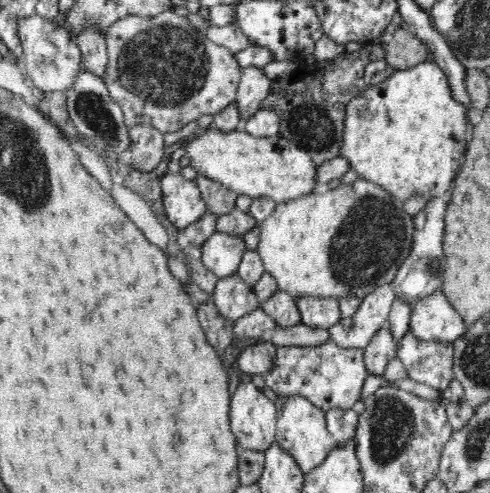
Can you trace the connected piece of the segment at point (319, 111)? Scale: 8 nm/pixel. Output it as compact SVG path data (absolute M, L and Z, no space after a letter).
M376 39L363 44L359 52L345 52L332 60L301 64L291 74L281 73L271 80L268 96L262 108L278 113L279 136L292 141L305 150L316 167L339 156L342 133L344 132L344 106L356 94L364 90L362 72L371 61L384 59L382 46L376 48Z

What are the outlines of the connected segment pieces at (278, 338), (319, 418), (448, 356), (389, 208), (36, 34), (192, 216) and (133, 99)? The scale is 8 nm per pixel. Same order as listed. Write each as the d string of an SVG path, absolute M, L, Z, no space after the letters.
M300 323L283 329L274 328L268 338L277 346L316 346L330 340L327 329Z
M278 395L275 405L277 408L276 441L280 442L282 449L288 450L288 453L296 458L296 463L301 470L308 474L308 471L320 466L334 447L325 412L304 398L304 395Z
M410 330L398 338L397 357L403 362L407 376L416 382L428 384L440 392L446 390L450 381L454 379L453 354L453 342L424 341Z
M359 177L352 183L343 183L337 188L328 189L323 193L312 192L285 203L278 203L275 211L259 224L259 229L260 236L257 251L260 253L260 257L262 257L265 271L270 273L270 276L274 277L274 281L278 283L278 289L288 291L294 298L312 295L322 298L335 298L336 300L345 294L363 299L377 286L384 283L392 283L402 265L402 261L409 255L414 232L413 216L403 209L402 205L396 200L396 197L375 182L370 182L362 177Z
M34 14L17 19L17 36L21 40L27 76L31 78L35 88L44 93L60 90L66 92L74 84L83 67L82 56L76 39L71 38L64 27Z
M181 147L171 152L166 176L161 180L167 219L178 229L196 222L208 210L196 181L184 178L179 172L180 158L185 154L186 149Z
M174 10L162 12L152 18L126 16L116 20L105 33L108 66L103 74L110 96L124 111L127 128L153 126L160 134L178 132L187 124L197 121L203 114L215 115L237 99L237 86L241 67L226 46L220 46Z

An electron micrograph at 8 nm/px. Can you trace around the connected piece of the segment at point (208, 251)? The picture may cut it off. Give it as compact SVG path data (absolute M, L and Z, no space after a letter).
M216 231L202 243L201 261L208 271L221 279L238 271L246 249L242 236Z

